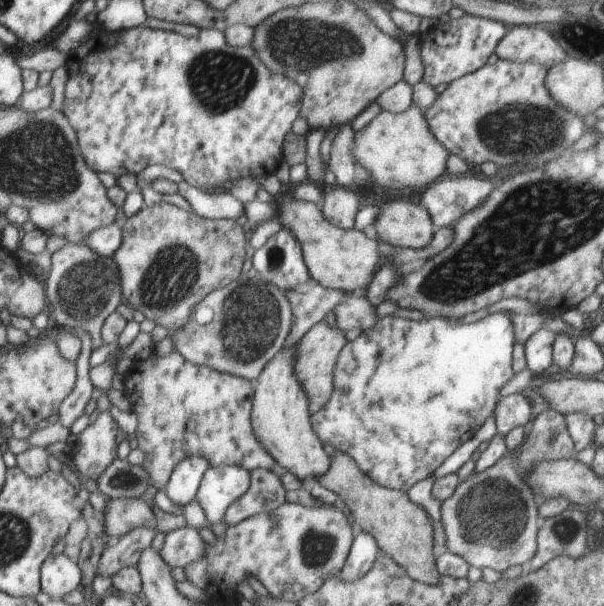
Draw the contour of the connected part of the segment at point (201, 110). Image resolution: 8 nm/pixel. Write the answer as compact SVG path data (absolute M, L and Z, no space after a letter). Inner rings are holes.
M148 23L143 25L117 31L115 33L105 30L102 27L93 26L91 35L83 41L77 51L65 57L65 67L69 73L68 81L65 85L65 103L61 107L63 115L70 119L70 124L77 132L79 153L83 161L96 172L111 173L119 178L121 175L141 173L147 166L161 164L170 167L173 171L181 173L183 181L191 187L215 187L226 181L237 180L245 177L260 179L263 176L274 174L280 163L284 161L283 143L285 135L293 129L293 122L299 116L303 103L303 89L294 81L291 81L285 74L273 73L269 71L261 59L257 57L257 52L251 47L232 46L225 41L224 31L216 29L202 29L193 37L183 37L179 33L171 30L151 29Z

